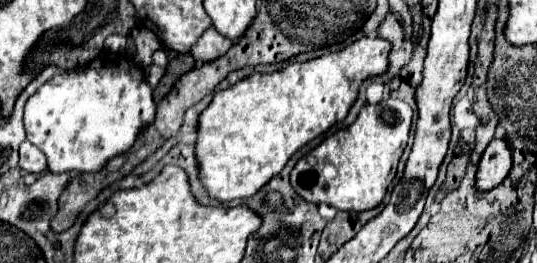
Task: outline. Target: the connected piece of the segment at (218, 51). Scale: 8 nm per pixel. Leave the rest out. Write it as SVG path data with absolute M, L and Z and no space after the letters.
M210 26L200 36L200 40L192 46L192 56L196 62L212 62L212 60L224 56L230 46L232 46L232 40L228 40L226 36L216 32L214 26Z

